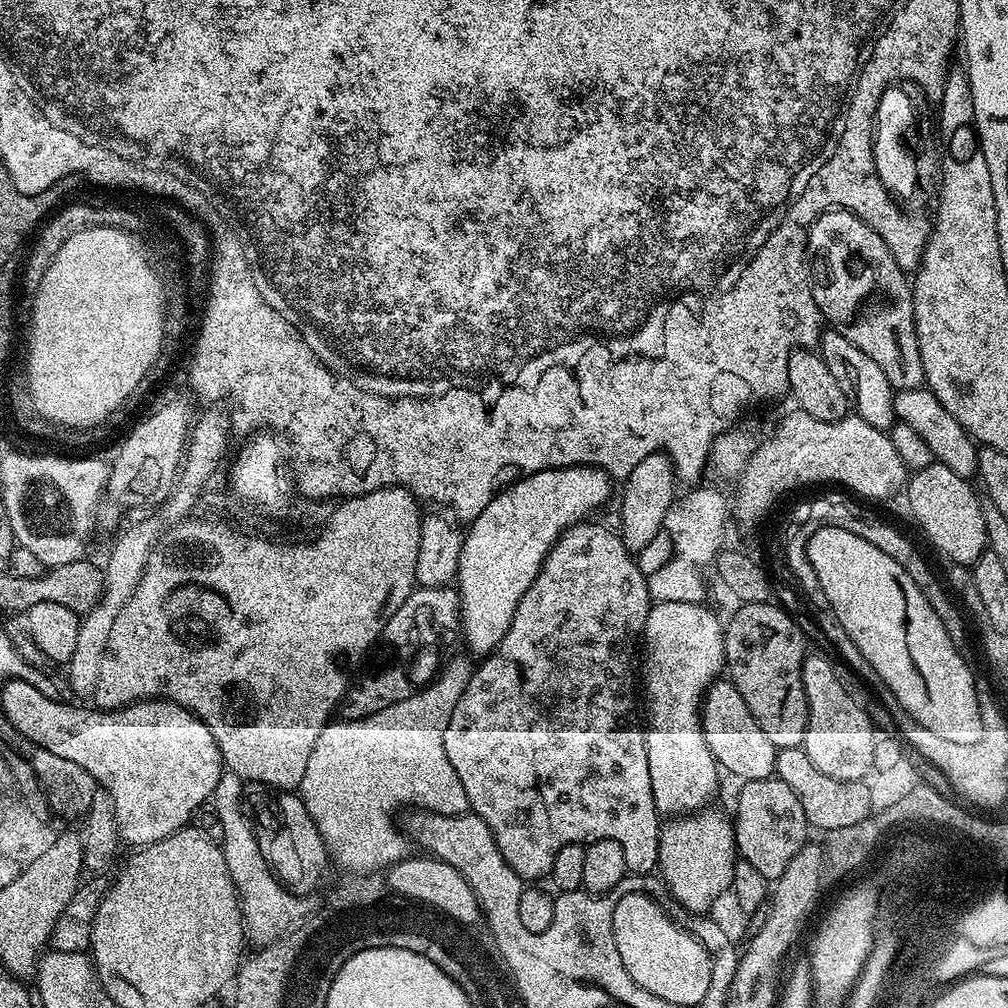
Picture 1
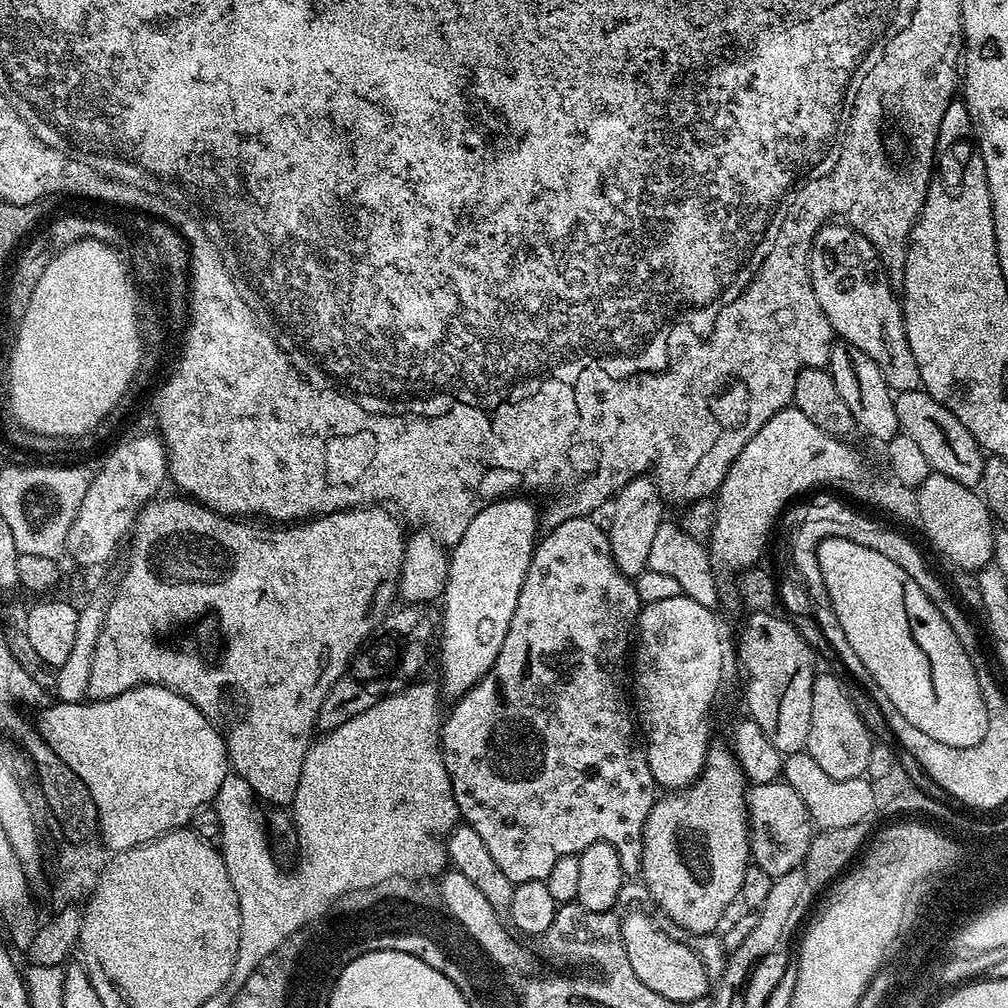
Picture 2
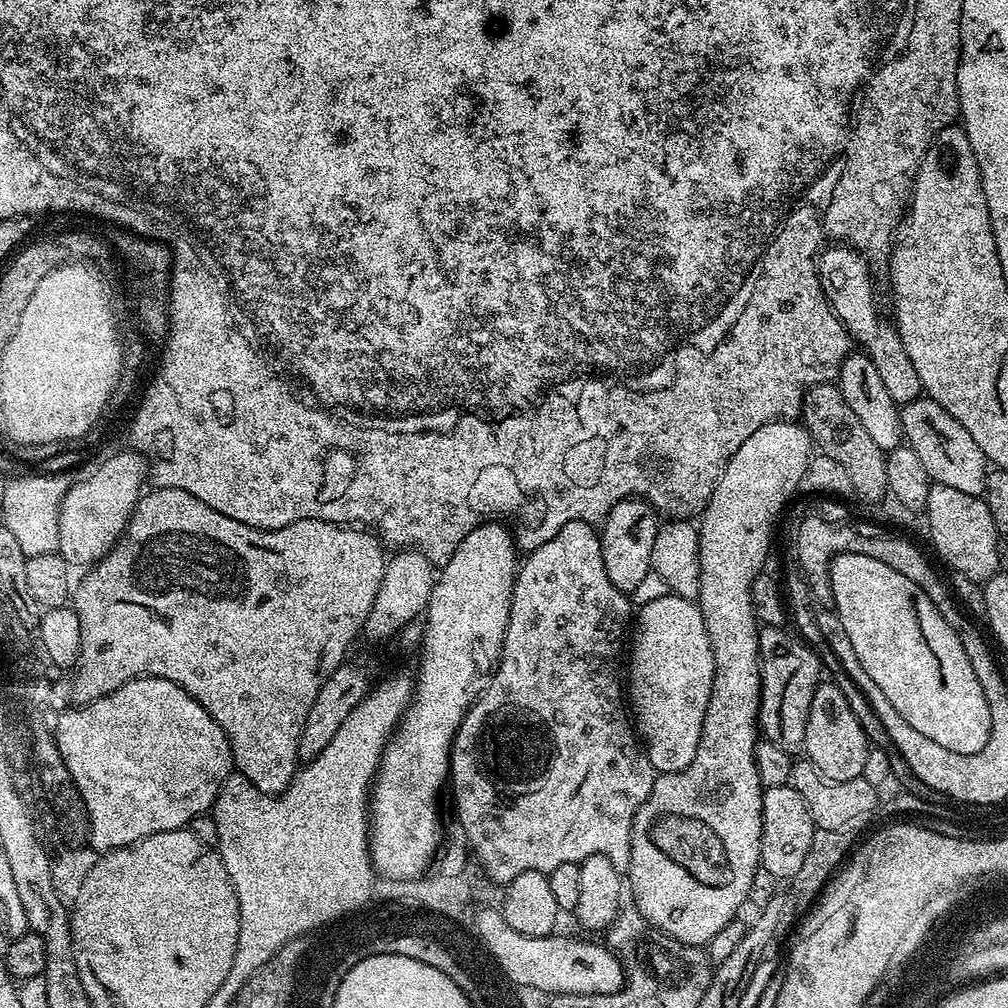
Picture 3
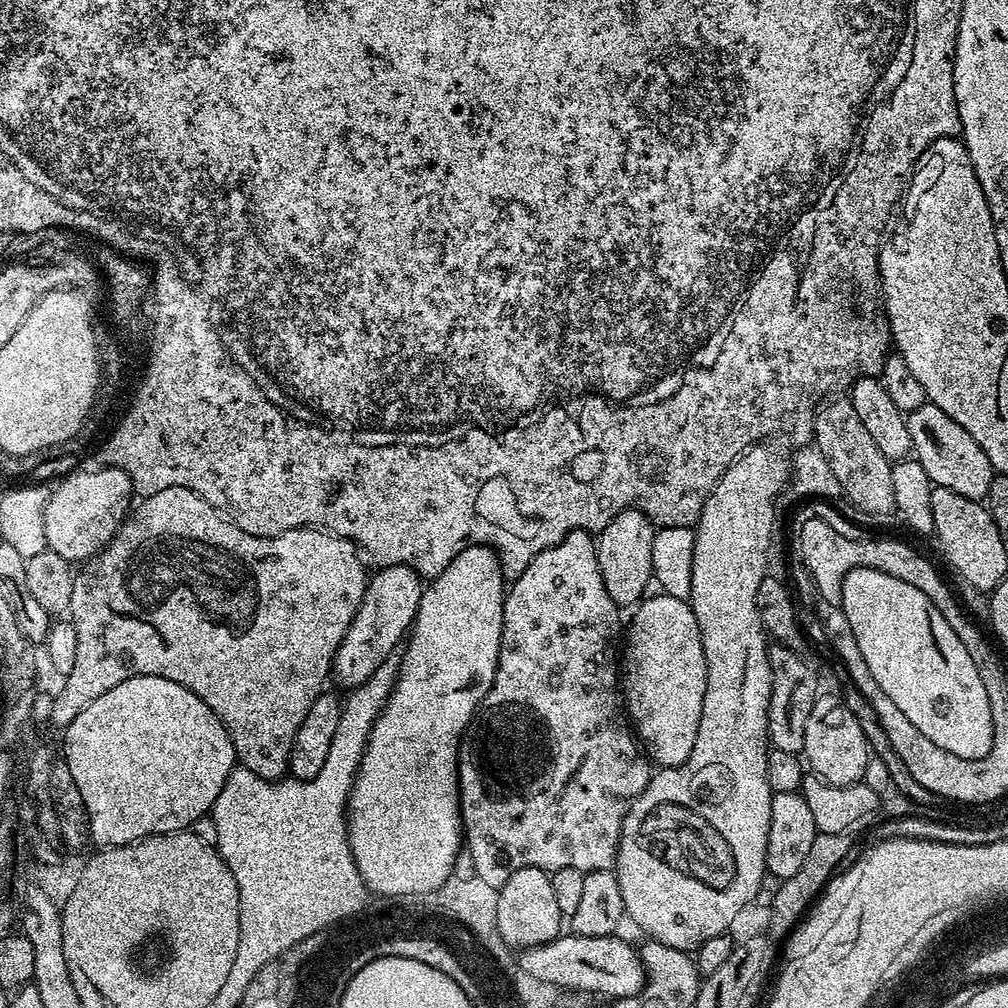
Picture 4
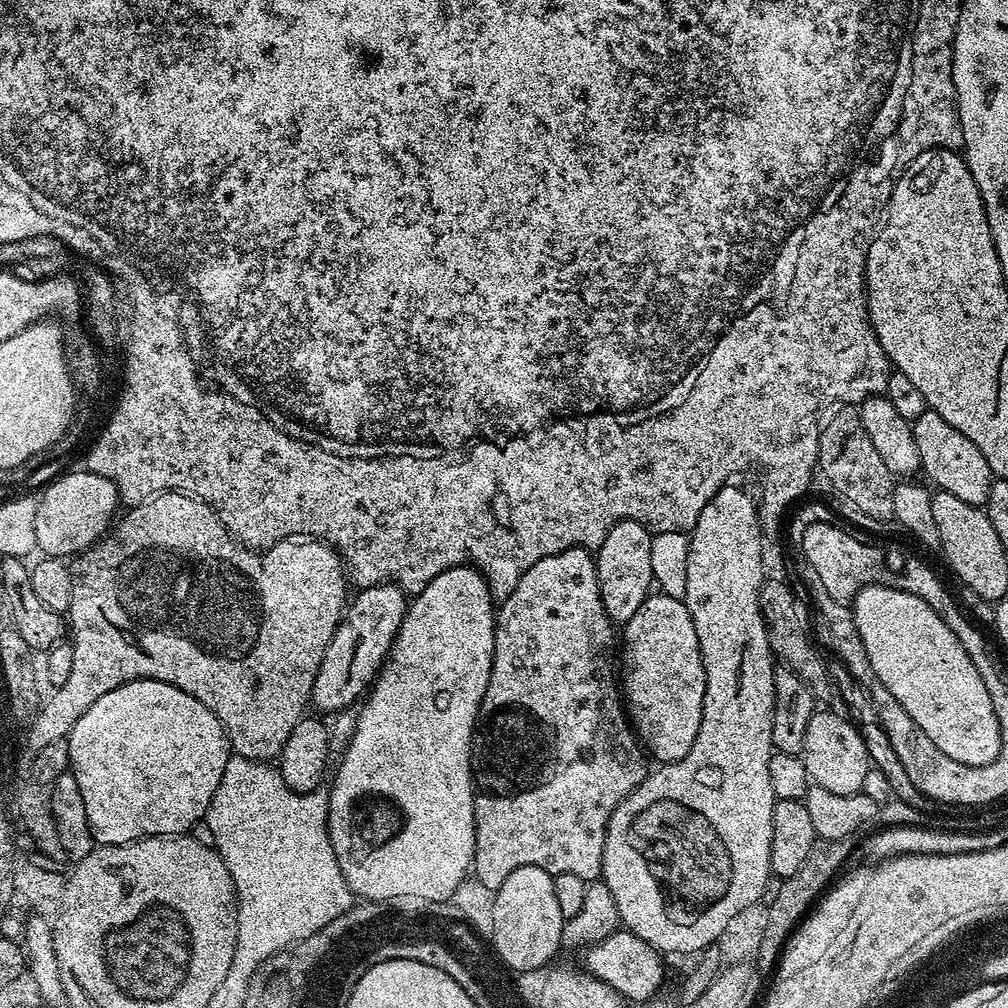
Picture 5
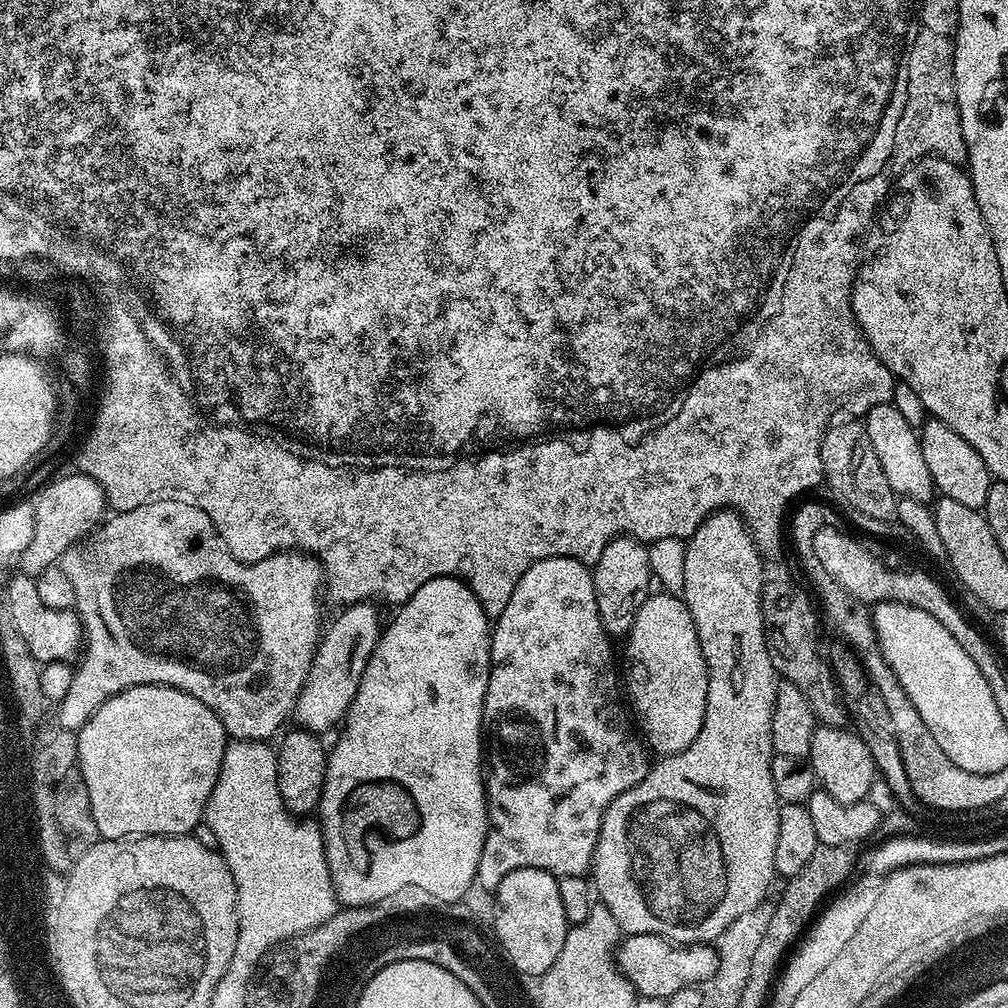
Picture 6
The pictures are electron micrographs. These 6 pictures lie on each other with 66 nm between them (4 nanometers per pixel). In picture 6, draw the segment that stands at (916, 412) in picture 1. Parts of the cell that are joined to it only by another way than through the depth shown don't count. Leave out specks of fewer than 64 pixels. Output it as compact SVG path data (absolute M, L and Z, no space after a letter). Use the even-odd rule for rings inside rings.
M930 418L918 429L920 445L922 446L922 459L930 469L932 487L940 496L954 498L957 502L963 502L965 506L983 509L988 501L988 495L994 483L994 477L988 471L986 462L982 462L982 454L958 434L958 430L950 430L946 422Z

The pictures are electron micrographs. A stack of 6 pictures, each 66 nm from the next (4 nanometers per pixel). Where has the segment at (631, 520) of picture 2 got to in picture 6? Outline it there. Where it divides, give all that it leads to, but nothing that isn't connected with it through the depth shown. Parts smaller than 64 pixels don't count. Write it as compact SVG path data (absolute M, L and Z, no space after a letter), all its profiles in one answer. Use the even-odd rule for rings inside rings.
M617 536L608 543L606 550L602 550L602 554L591 569L598 614L609 637L627 637L634 626L638 610L648 601L647 587L652 575L648 551L641 541L632 536Z

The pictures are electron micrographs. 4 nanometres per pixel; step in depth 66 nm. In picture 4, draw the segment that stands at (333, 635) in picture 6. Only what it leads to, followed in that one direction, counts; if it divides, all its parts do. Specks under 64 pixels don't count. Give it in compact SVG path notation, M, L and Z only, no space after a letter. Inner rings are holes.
M405 564L371 573L362 602L354 614L354 620L350 622L350 630L346 630L332 662L331 675L344 690L358 688L362 682L366 682L366 678L370 678L370 674L374 674L374 670L386 662L390 653L401 647L406 633L416 623L424 590L420 575Z

